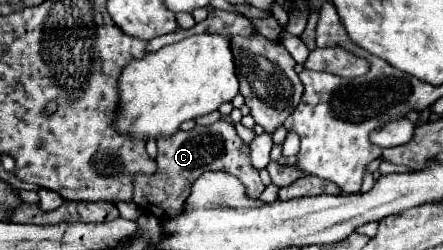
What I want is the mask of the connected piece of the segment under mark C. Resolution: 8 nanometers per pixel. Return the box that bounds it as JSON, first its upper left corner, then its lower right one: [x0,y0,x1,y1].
[133,120,265,220]

